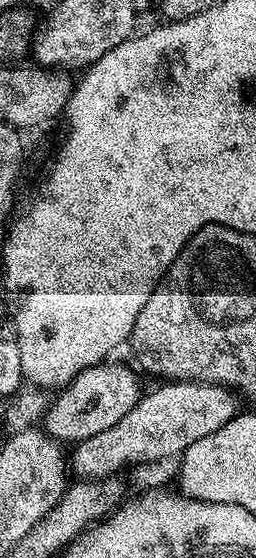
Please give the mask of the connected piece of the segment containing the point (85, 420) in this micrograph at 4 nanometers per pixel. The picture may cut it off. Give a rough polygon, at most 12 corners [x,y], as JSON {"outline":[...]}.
{"outline":[[102,362],[52,397],[46,437],[90,440],[137,405],[138,373]]}

